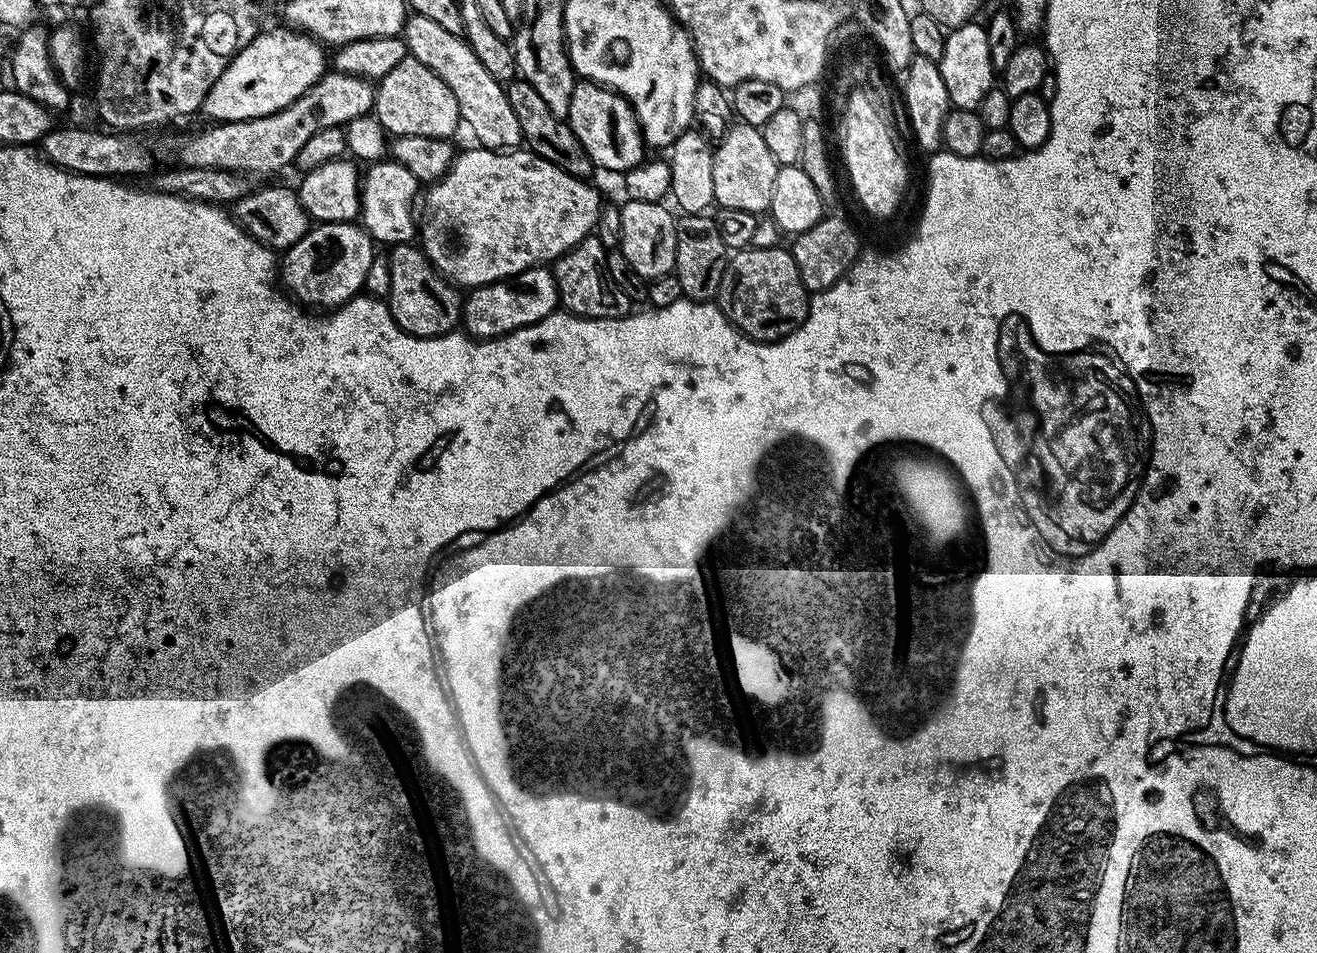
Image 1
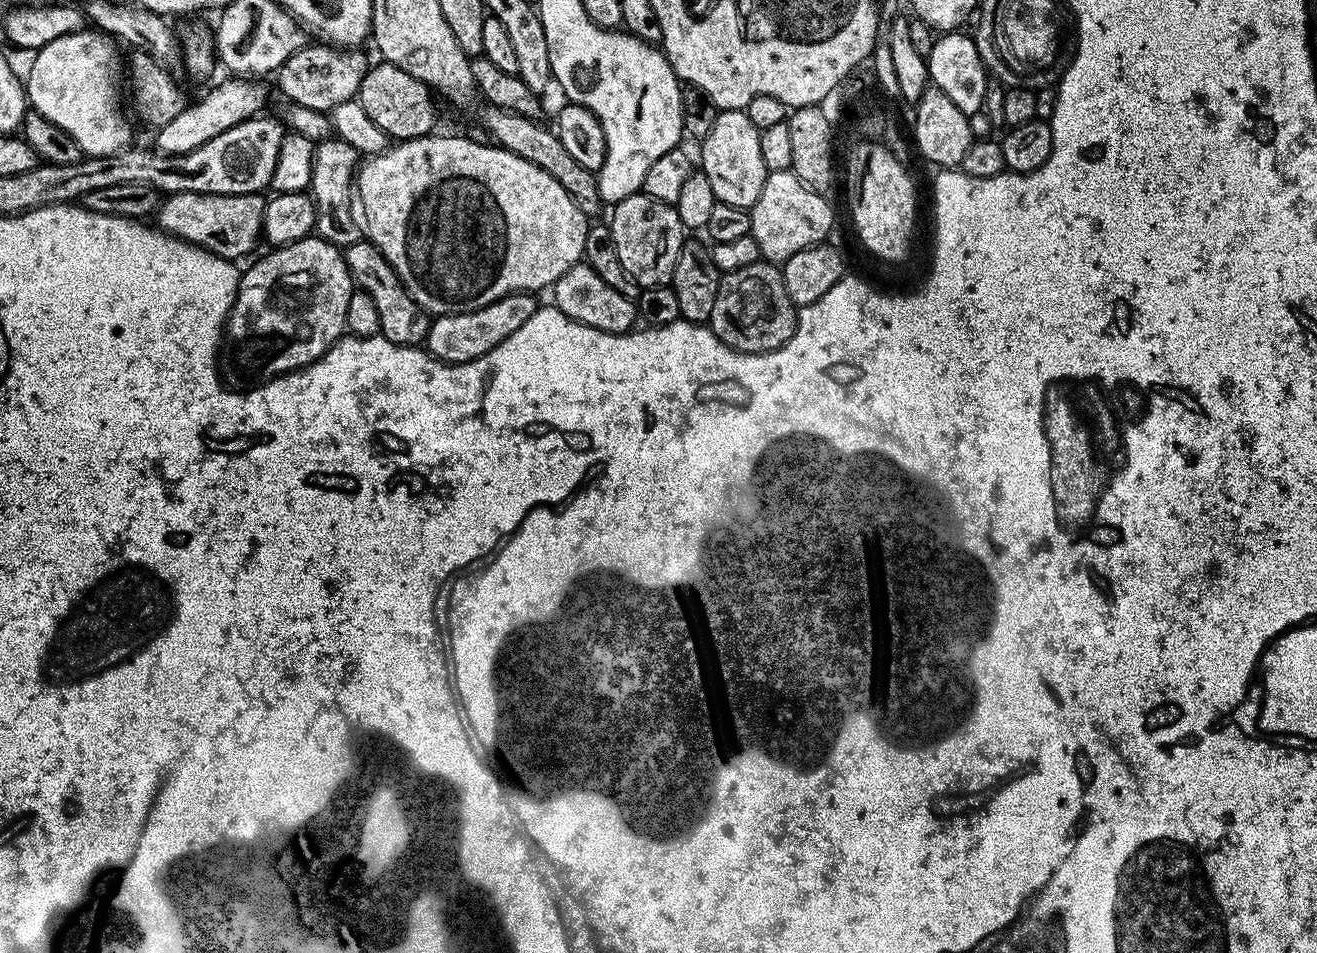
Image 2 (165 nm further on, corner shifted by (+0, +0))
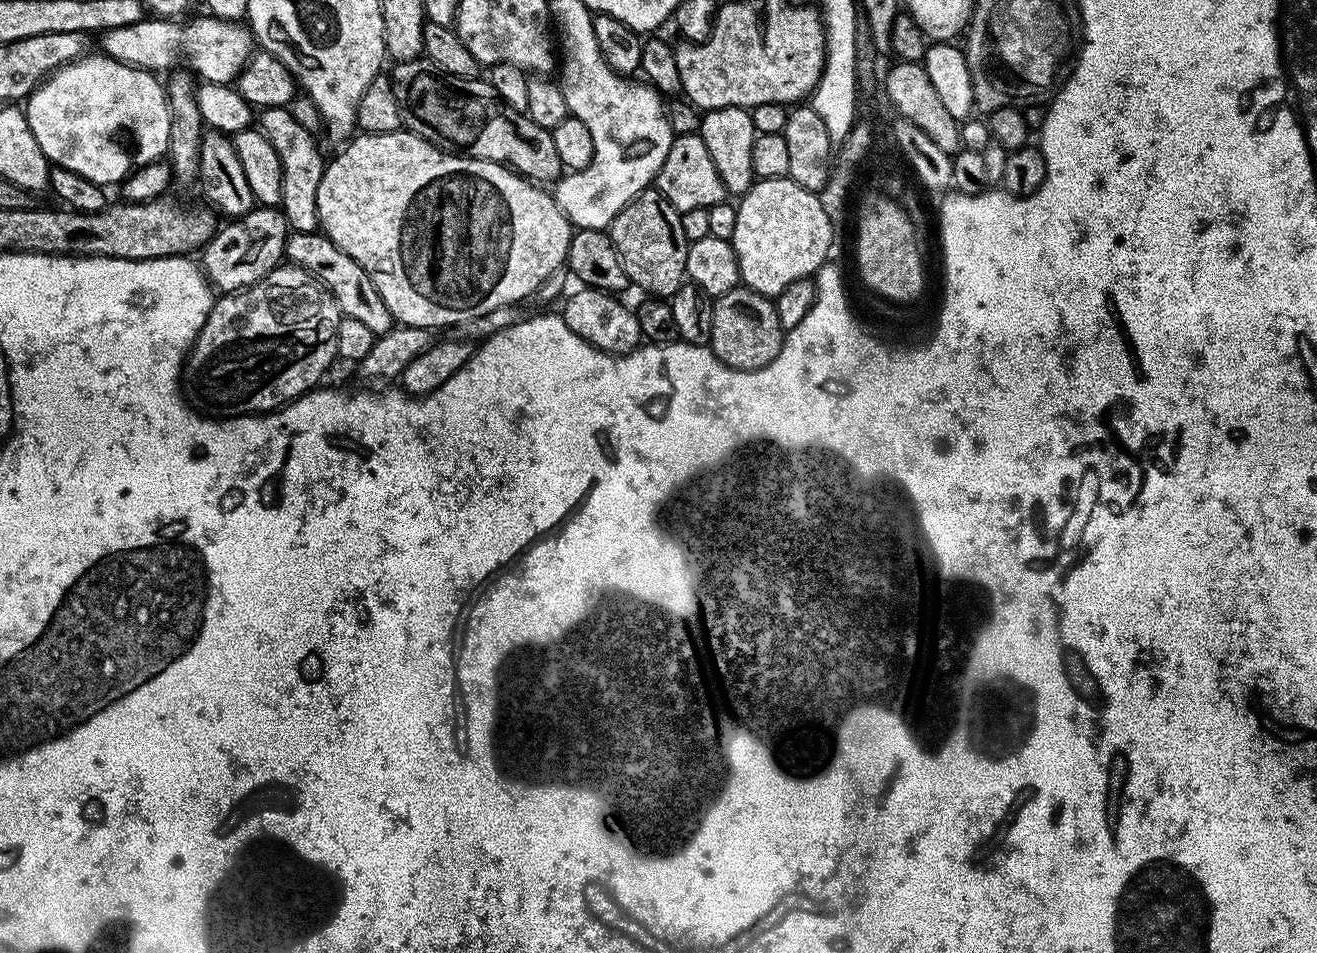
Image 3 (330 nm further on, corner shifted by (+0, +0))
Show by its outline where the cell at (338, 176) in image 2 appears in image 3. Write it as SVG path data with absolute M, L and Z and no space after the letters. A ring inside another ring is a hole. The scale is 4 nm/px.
M287 107L259 109L258 128L270 142L270 146L274 146L274 151L282 162L282 198L278 207L288 220L289 229L292 232L317 231L320 228L318 182L322 182L326 163L325 157L320 157L317 137L306 130L306 126L298 126Z

